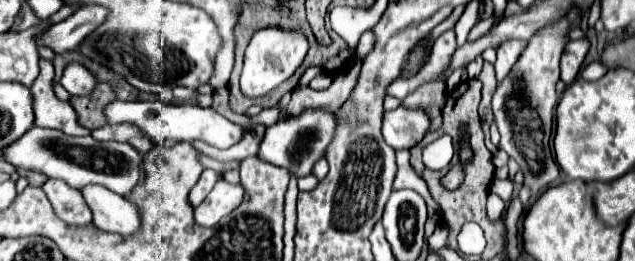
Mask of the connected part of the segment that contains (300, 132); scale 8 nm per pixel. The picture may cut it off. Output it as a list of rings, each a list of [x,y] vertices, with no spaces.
[[[309,110],[297,118],[279,120],[277,124],[267,128],[259,148],[259,156],[263,160],[269,160],[271,164],[287,166],[291,174],[299,178],[309,176],[313,164],[325,156],[325,148],[329,146],[329,140],[333,138],[333,128],[335,128],[335,114],[321,112],[321,110]]]

